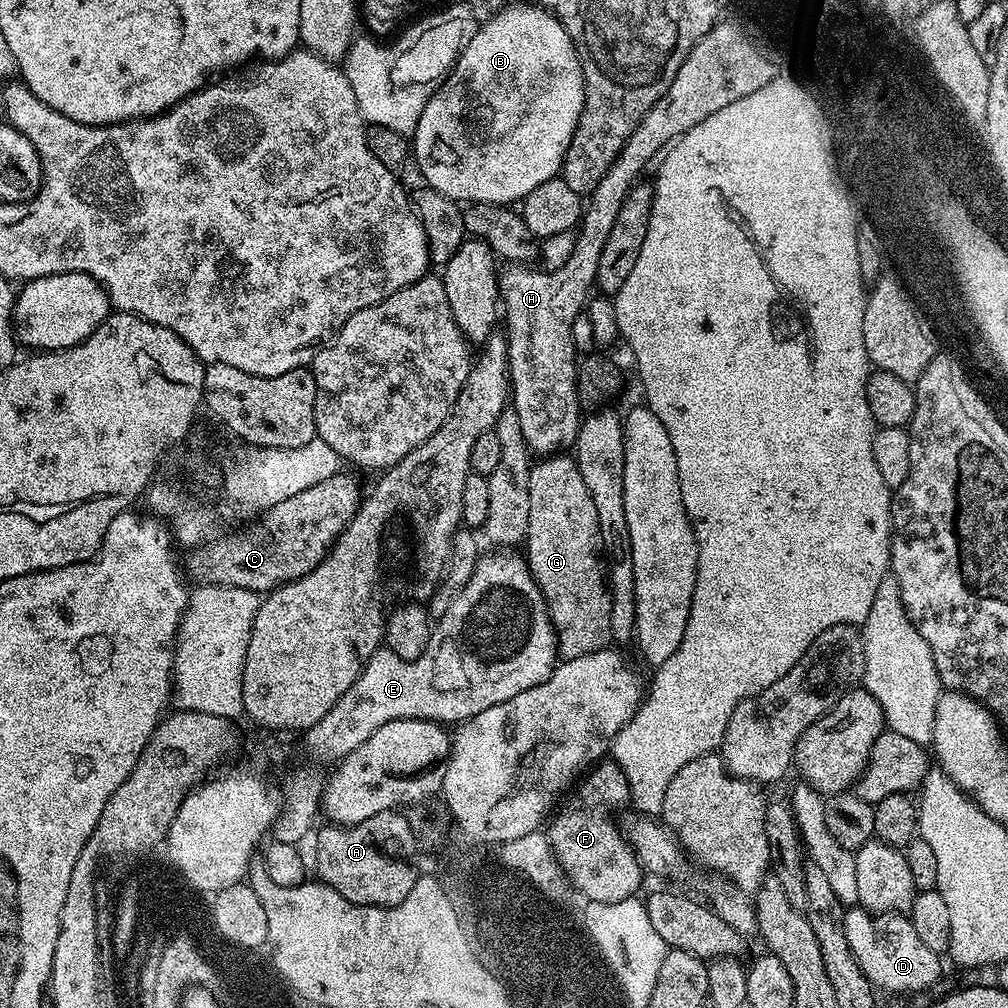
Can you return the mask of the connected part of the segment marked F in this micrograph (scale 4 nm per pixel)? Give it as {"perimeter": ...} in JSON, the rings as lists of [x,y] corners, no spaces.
{"perimeter":[[[608,758],[597,763],[579,784],[572,805],[561,807],[555,813],[556,821],[547,825],[546,835],[552,849],[568,875],[569,885],[575,891],[577,888],[585,901],[609,904],[631,900],[639,893],[636,891],[640,888],[640,879],[645,879],[646,873],[640,867],[640,860],[632,851],[627,835],[612,821],[612,811],[627,805],[632,798],[626,774],[622,774],[615,760]]]}

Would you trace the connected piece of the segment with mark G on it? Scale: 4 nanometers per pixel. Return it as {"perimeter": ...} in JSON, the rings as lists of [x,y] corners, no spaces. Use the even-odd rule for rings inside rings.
{"perimeter":[[[548,454],[537,459],[530,470],[530,522],[528,523],[528,539],[526,541],[526,559],[540,592],[544,595],[544,601],[548,603],[548,613],[552,624],[556,627],[556,651],[564,660],[582,658],[586,654],[594,654],[598,650],[609,647],[612,635],[612,593],[606,583],[606,564],[600,561],[602,557],[602,541],[600,538],[600,523],[598,522],[598,510],[594,510],[594,498],[590,498],[590,490],[586,490],[586,482],[582,482],[582,470],[576,465],[575,459],[568,454]]]}

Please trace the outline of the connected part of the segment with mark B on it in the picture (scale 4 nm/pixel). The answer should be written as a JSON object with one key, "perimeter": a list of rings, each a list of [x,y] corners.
{"perimeter":[[[509,3],[508,7],[500,9],[496,15],[477,27],[474,38],[470,38],[466,50],[462,50],[452,71],[426,102],[425,109],[418,118],[417,128],[410,136],[410,152],[414,157],[414,164],[420,167],[420,172],[424,175],[423,183],[429,188],[446,194],[451,200],[508,206],[513,203],[511,200],[523,201],[524,197],[530,194],[530,190],[534,190],[534,186],[542,186],[542,182],[553,179],[564,167],[564,155],[570,146],[572,135],[576,133],[584,109],[584,72],[580,68],[580,56],[576,53],[574,42],[562,26],[560,19],[552,15],[547,8],[532,4]]]}

